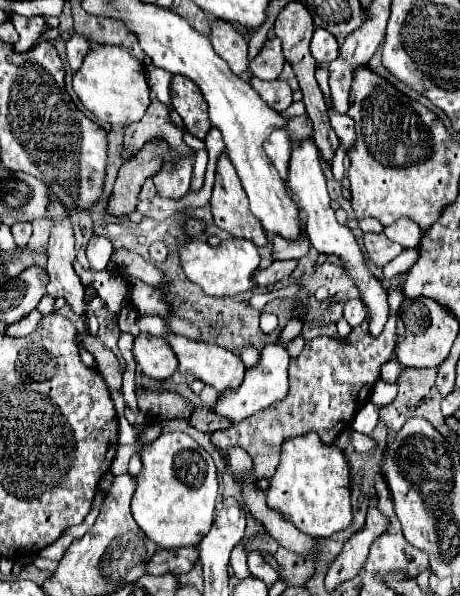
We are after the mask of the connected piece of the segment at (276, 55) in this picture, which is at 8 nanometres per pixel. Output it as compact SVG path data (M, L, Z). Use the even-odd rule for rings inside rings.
M269 39L261 53L249 63L249 71L259 79L277 79L283 71L285 55L281 51L279 39Z

